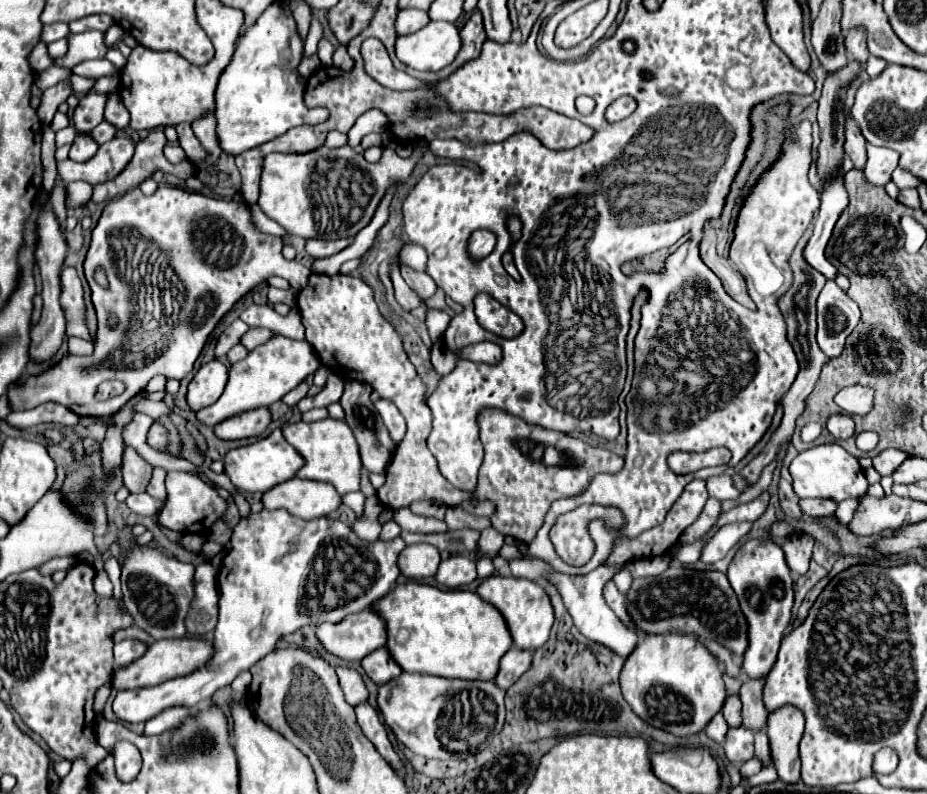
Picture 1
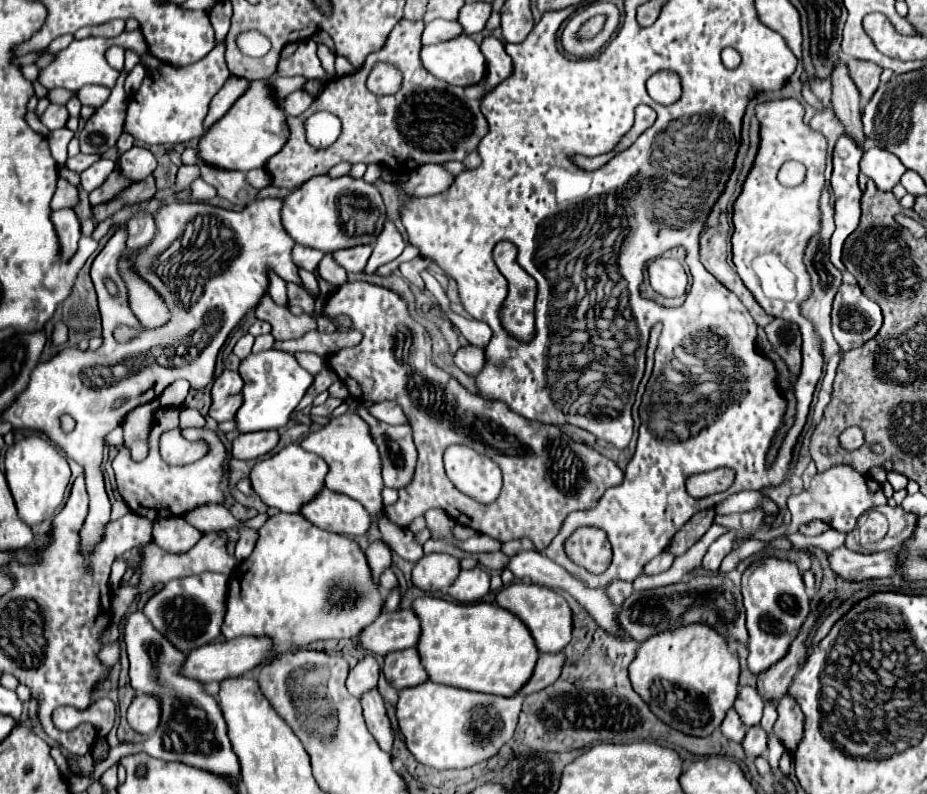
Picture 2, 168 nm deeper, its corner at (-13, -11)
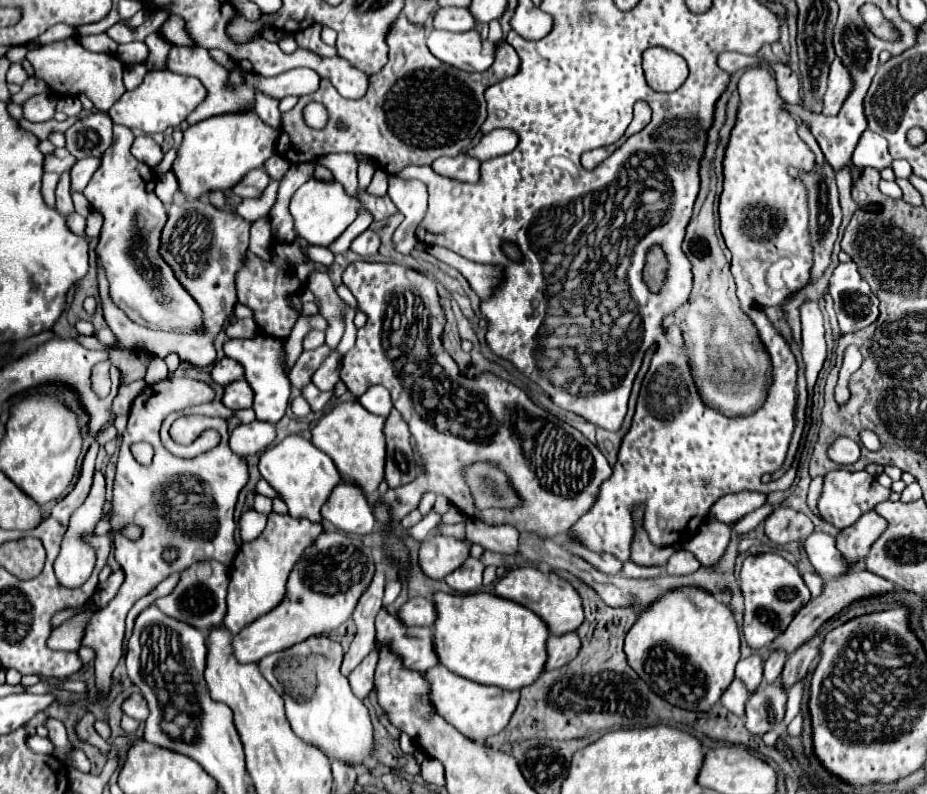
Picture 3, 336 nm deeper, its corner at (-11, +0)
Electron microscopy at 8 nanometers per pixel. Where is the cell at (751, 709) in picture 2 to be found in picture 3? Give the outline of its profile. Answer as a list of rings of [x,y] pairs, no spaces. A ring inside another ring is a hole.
[[[751,655],[747,659],[741,659],[737,663],[737,671],[735,677],[739,677],[739,681],[745,683],[747,691],[755,691],[755,687],[759,687],[761,679],[763,679],[763,665],[761,665],[761,657],[759,655]]]

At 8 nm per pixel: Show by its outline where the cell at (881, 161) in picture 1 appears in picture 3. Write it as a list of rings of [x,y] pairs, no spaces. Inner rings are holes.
[[[869,129],[861,135],[851,159],[851,163],[857,167],[875,167],[877,171],[889,167],[891,161],[887,141]]]

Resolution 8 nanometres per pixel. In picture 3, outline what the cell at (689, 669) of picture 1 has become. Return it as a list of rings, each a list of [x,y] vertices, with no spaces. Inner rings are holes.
[[[699,587],[667,593],[639,615],[625,637],[625,655],[635,673],[671,705],[687,711],[709,711],[735,679],[739,631],[723,603]]]

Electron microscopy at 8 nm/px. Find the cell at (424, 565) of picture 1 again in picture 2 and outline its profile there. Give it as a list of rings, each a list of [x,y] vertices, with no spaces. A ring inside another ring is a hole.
[[[427,554],[413,568],[413,584],[425,592],[449,588],[461,572],[459,560],[449,554]]]

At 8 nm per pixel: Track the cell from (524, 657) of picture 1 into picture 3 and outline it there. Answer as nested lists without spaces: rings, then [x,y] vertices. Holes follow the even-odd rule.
[[[567,633],[561,637],[551,635],[547,639],[547,663],[545,663],[545,671],[553,671],[559,669],[563,665],[567,665],[579,651],[579,637],[577,633]]]

